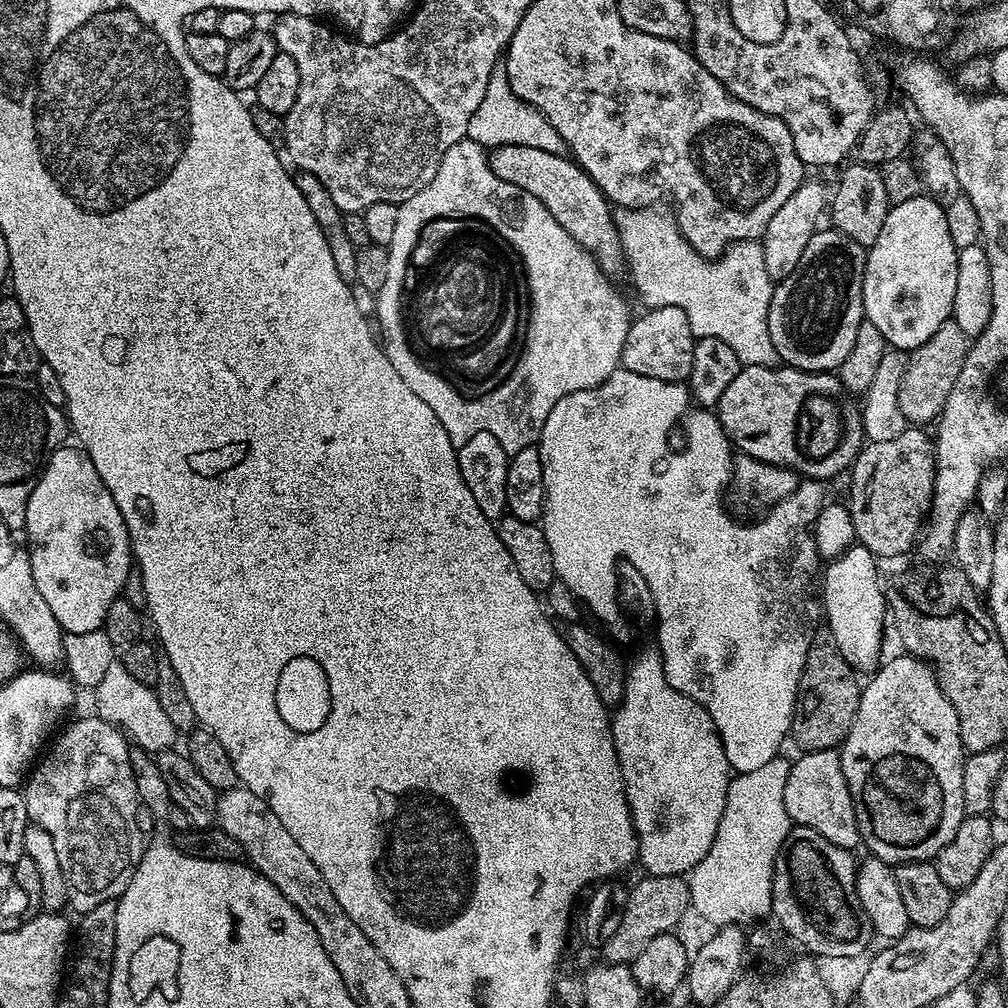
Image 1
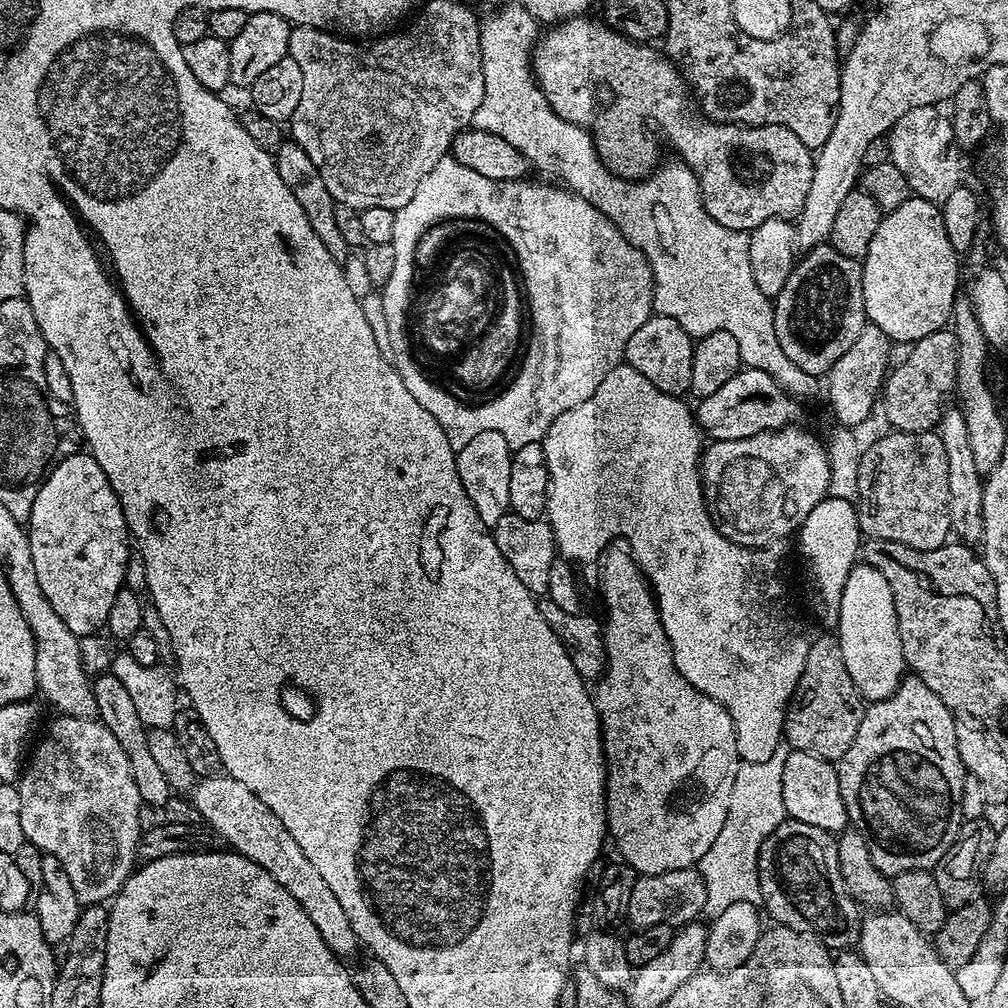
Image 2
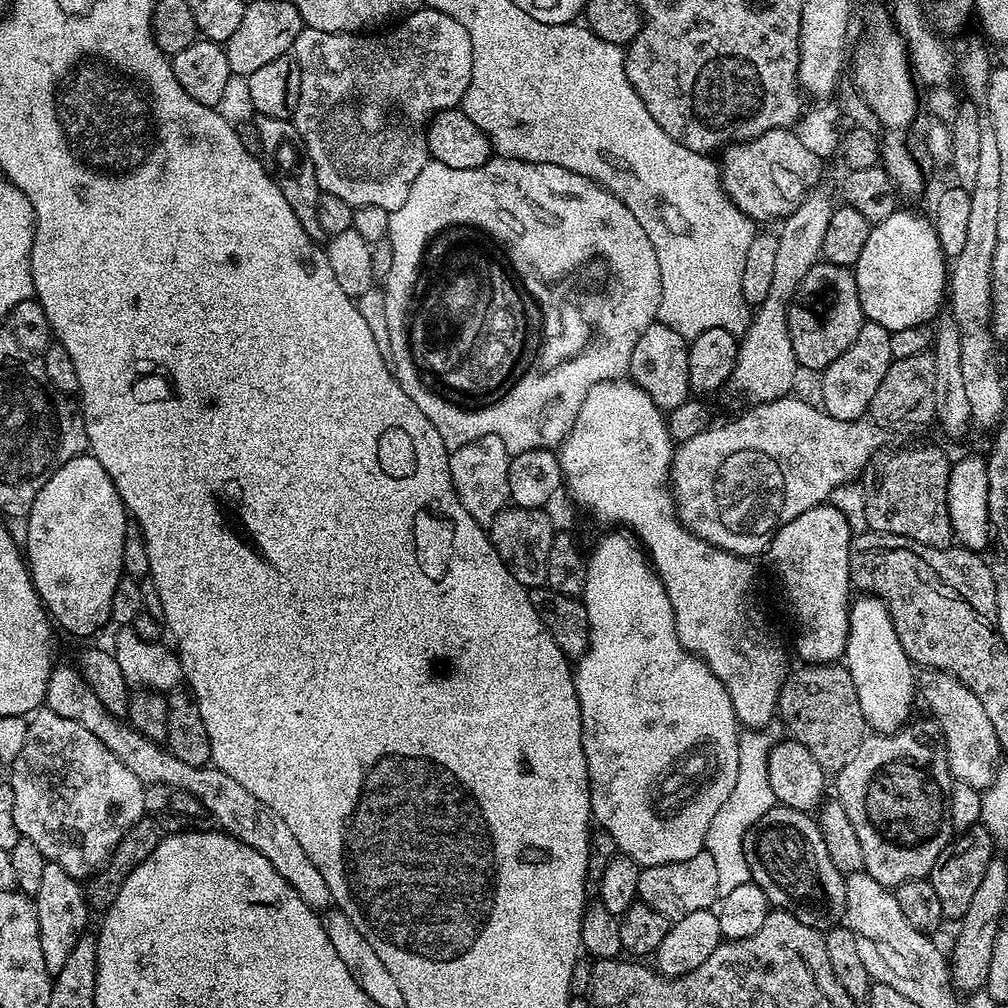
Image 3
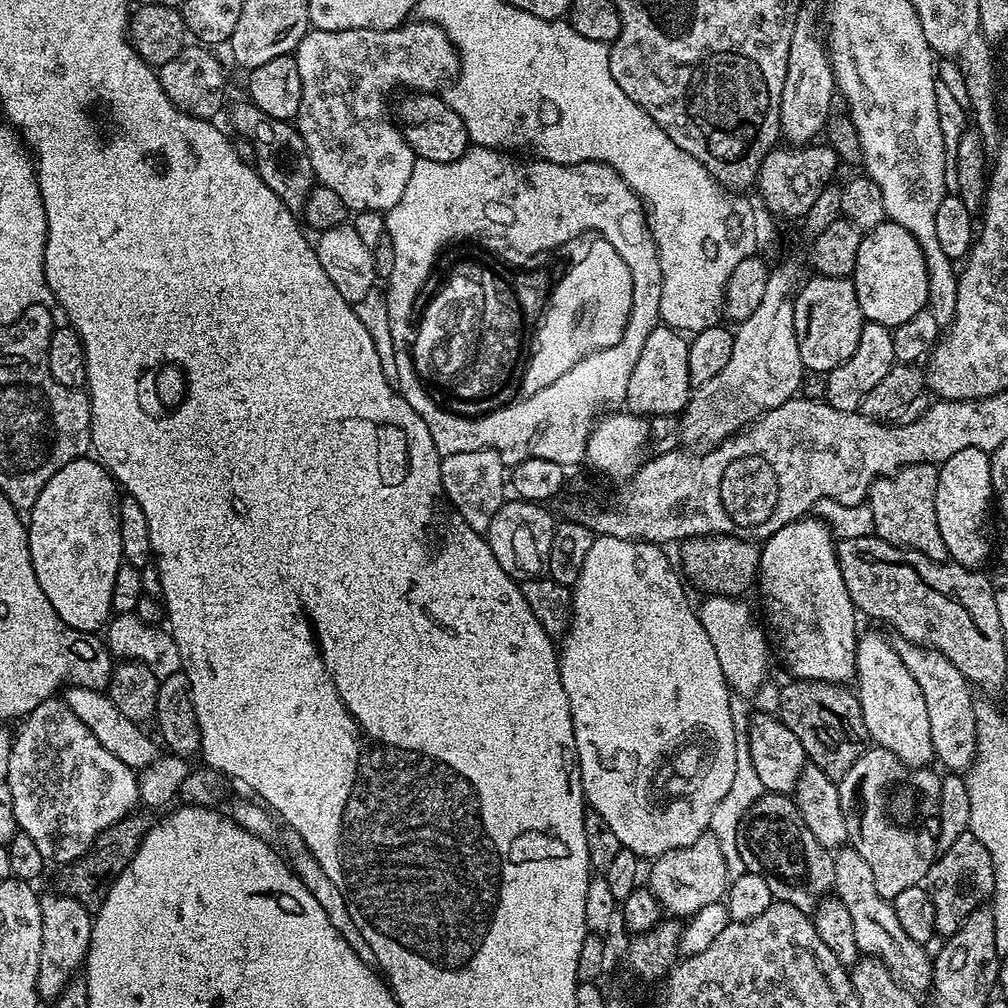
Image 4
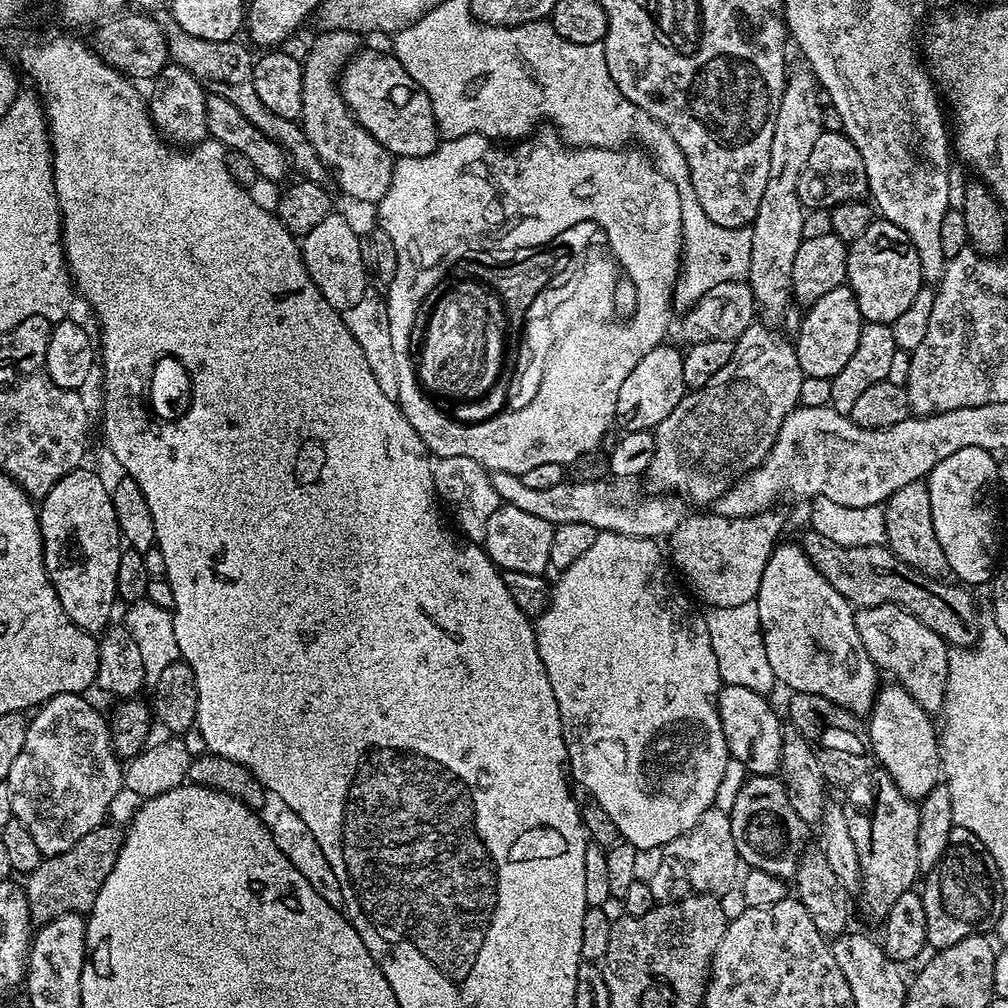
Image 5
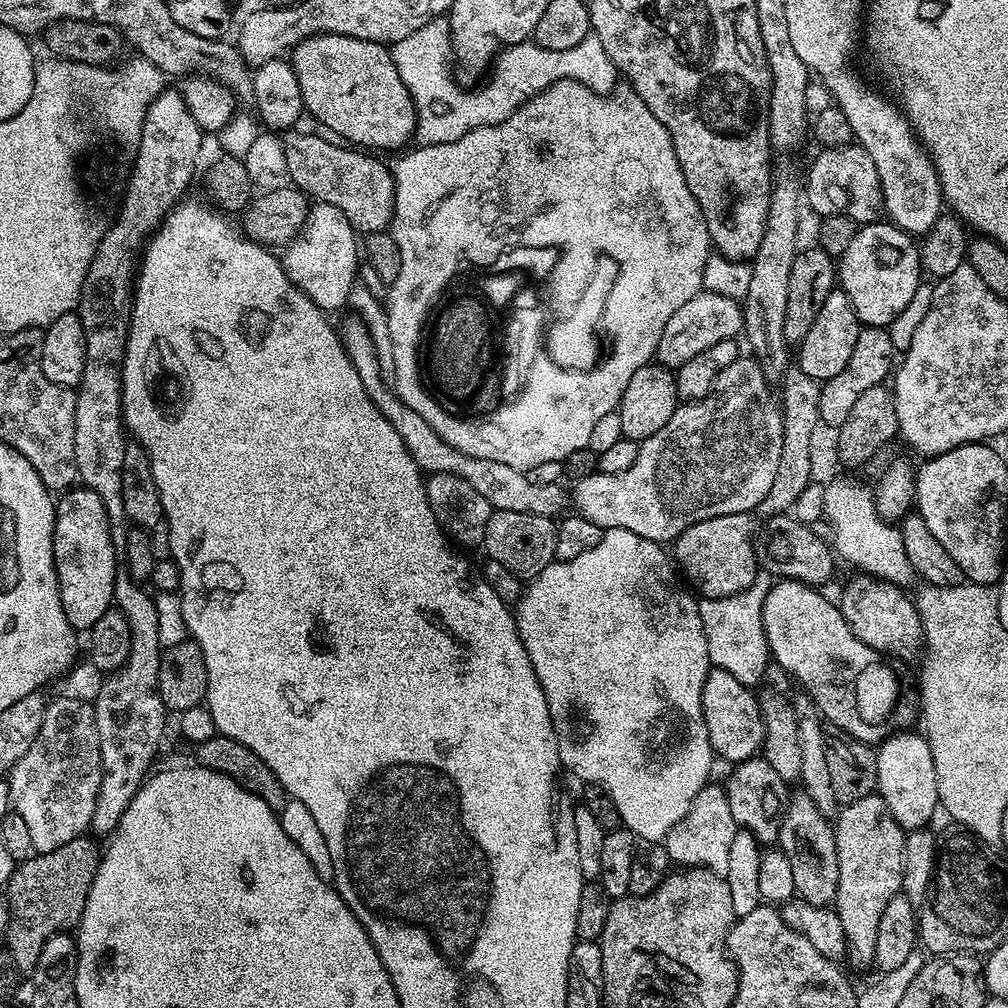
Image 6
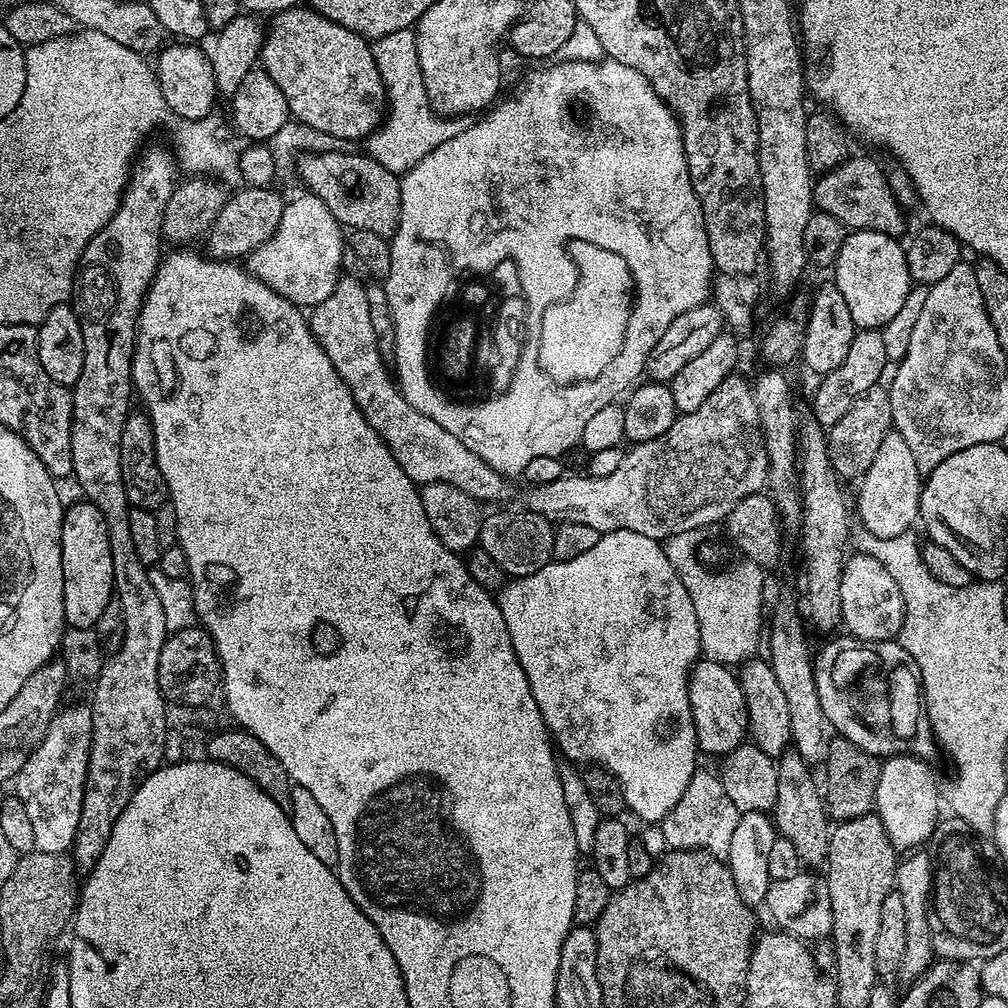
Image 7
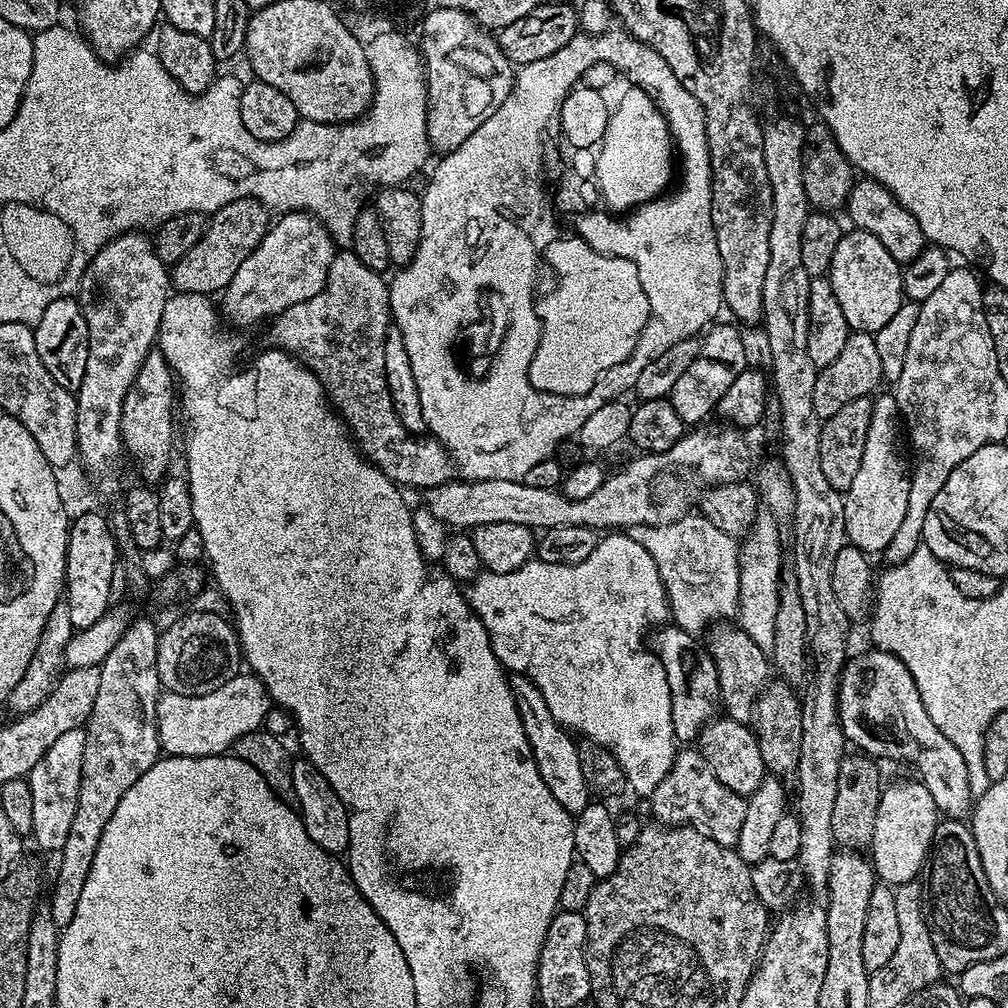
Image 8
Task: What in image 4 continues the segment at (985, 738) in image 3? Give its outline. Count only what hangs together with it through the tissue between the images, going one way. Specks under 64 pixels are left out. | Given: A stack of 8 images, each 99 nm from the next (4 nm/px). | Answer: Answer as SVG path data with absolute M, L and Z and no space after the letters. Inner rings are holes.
M897 639L894 647L898 658L910 670L914 682L922 686L922 694L926 698L926 715L930 718L930 742L937 761L948 767L952 774L960 774L972 767L976 758L976 705L972 700L973 689L968 680L938 650L924 648L921 644L911 644L909 640Z

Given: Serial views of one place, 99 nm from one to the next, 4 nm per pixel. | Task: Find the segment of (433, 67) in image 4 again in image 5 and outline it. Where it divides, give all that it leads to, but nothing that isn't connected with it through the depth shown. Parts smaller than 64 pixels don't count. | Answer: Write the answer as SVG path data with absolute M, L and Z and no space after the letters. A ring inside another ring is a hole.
M325 32L312 44L308 57L303 57L302 74L302 110L299 123L305 136L312 144L317 158L324 167L336 171L336 180L348 196L356 200L365 200L375 205L390 190L392 153L382 146L371 134L355 120L348 110L348 103L340 97L338 77L350 57L357 51L358 40L355 32Z

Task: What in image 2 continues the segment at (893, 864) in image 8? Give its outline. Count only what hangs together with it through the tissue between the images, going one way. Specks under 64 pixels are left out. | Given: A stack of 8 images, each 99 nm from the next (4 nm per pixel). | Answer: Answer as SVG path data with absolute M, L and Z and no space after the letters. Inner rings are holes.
M857 563L846 578L840 599L838 639L846 670L850 678L854 678L854 686L865 701L885 700L896 693L900 681L906 676L902 638L898 634L898 614L894 610L890 582L886 582L874 566Z

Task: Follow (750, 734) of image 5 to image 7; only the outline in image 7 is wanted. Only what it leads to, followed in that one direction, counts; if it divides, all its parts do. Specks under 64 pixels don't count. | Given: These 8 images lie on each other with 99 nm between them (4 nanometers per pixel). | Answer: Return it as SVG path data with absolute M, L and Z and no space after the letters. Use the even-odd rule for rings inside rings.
M705 658L696 661L688 674L688 702L696 728L696 746L701 753L709 752L723 758L730 750L745 743L748 717L739 679L723 664Z

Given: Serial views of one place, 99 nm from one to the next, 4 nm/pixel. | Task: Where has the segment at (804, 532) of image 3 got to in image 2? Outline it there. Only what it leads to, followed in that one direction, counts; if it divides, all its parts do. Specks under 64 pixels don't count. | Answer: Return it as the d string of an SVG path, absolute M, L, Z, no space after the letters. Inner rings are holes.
M827 495L806 514L800 524L800 552L812 571L812 580L816 583L816 592L820 595L820 612L824 620L832 626L840 622L840 599L850 570L856 567L862 552L862 533L855 503L846 498L834 498Z

